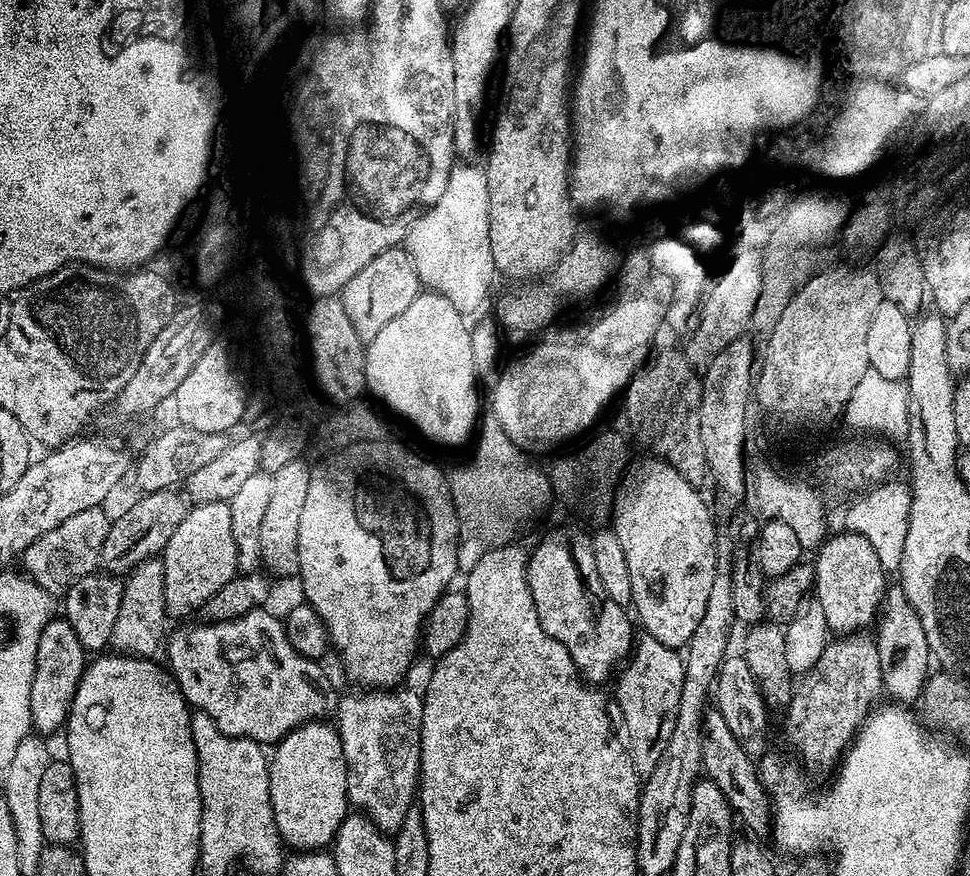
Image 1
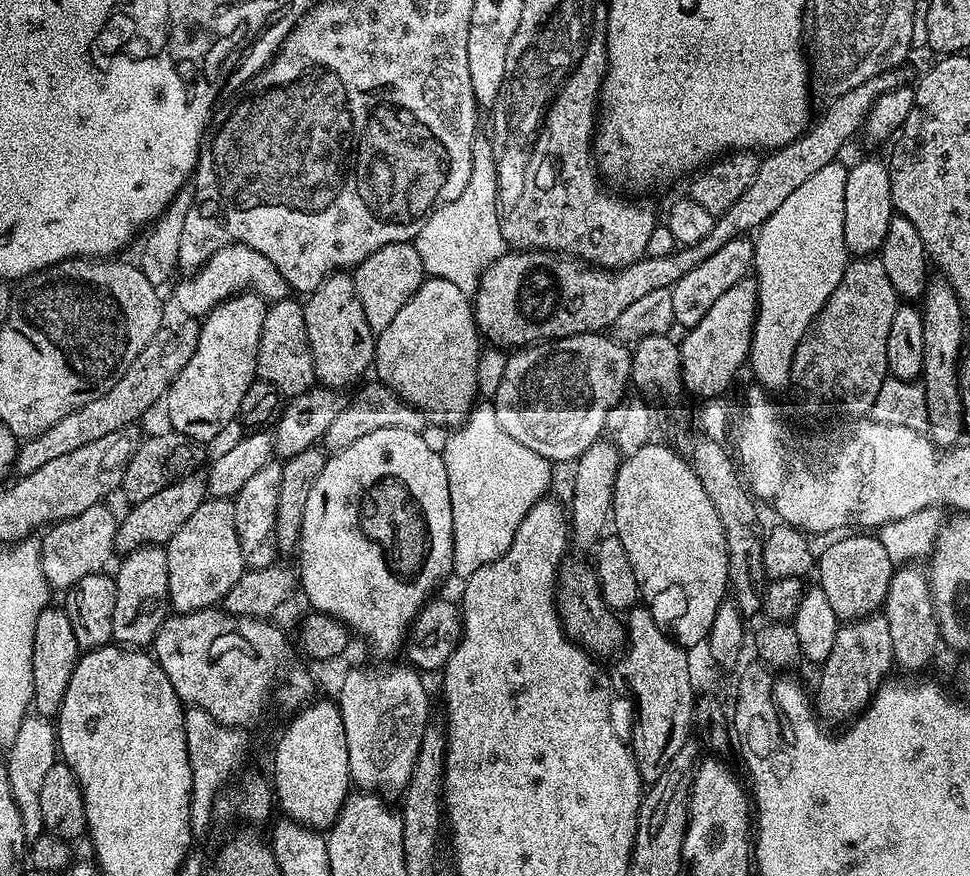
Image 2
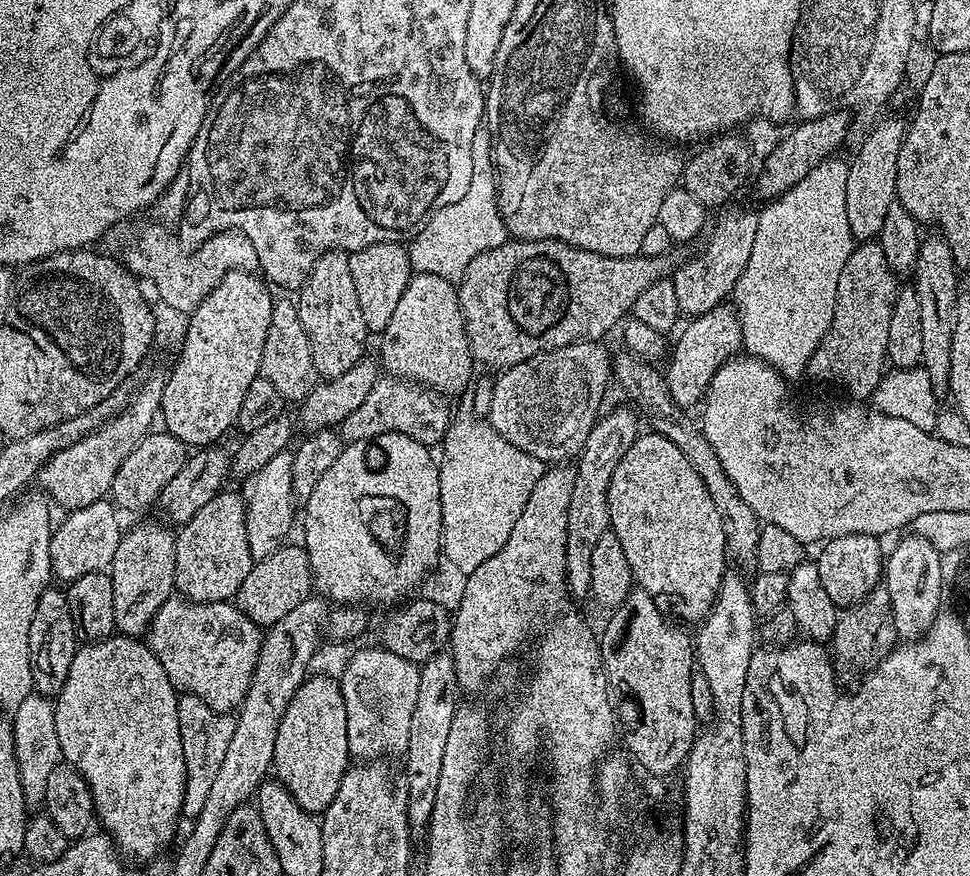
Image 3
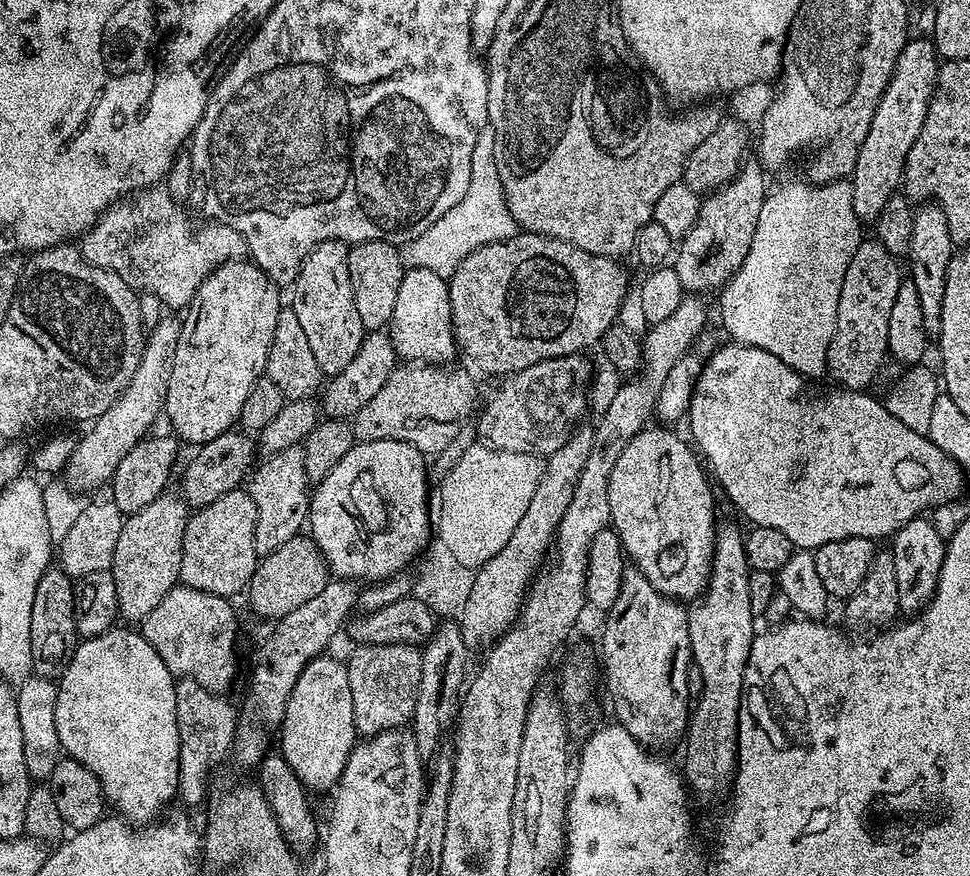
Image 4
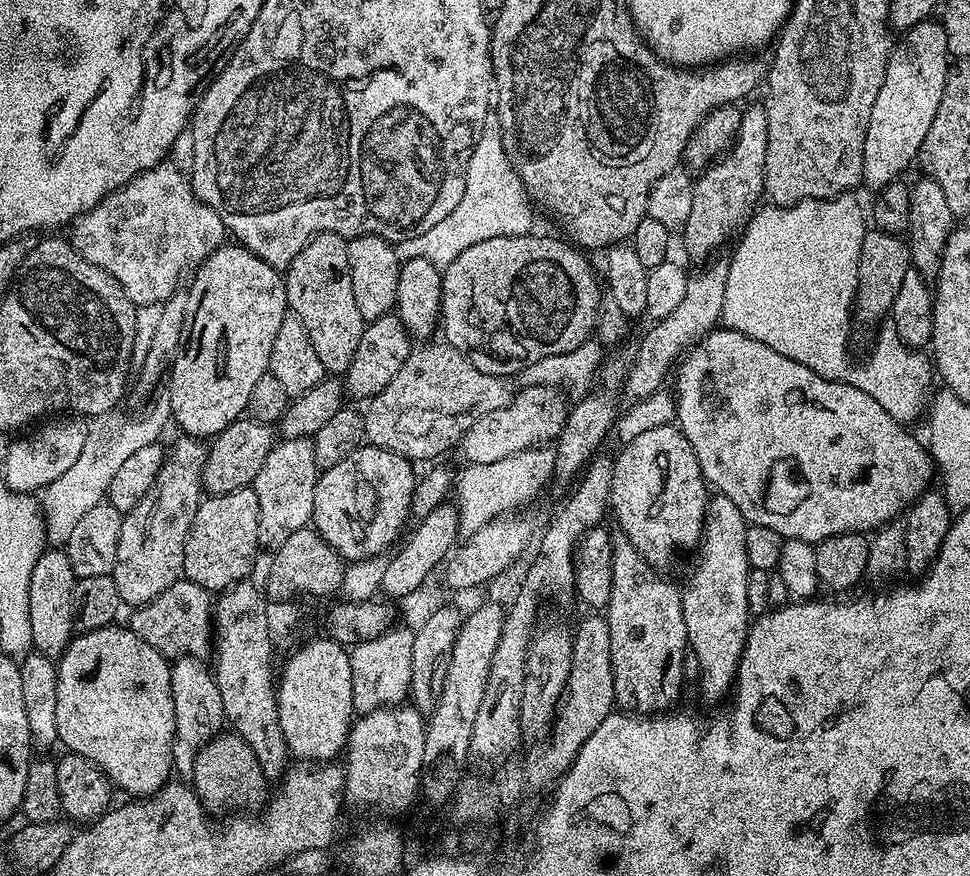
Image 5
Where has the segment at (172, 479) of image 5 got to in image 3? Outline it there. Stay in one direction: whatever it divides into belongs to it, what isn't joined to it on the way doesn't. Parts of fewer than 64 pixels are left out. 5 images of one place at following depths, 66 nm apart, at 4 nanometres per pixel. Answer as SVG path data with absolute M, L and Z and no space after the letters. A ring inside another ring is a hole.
M167 523L164 524L140 524L129 532L127 529L118 542L118 550L114 550L110 575L114 582L117 633L143 637L158 610L174 595L178 579L176 532Z

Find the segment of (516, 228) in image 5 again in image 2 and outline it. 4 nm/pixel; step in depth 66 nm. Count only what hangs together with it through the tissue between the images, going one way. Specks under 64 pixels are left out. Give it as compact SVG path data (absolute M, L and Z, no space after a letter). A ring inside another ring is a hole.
M477 135L472 142L472 161L470 162L470 180L466 182L466 188L458 198L449 204L441 203L424 220L422 230L415 238L415 246L422 258L422 266L429 277L437 276L446 282L454 282L458 290L469 294L475 293L480 285L480 276L486 271L499 256L503 256L506 245L500 229L500 210L496 203L498 191L498 174L494 162L494 150L492 141L487 135Z

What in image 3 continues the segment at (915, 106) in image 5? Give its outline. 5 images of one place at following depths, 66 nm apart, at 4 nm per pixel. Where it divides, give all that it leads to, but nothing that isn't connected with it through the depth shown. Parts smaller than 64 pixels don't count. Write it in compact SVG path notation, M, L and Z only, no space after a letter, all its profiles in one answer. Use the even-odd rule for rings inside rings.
M884 120L864 141L856 152L856 157L848 164L846 174L846 218L850 222L852 239L856 242L872 242L890 214L890 206L897 203L896 171L898 170L898 150L904 141L905 121Z

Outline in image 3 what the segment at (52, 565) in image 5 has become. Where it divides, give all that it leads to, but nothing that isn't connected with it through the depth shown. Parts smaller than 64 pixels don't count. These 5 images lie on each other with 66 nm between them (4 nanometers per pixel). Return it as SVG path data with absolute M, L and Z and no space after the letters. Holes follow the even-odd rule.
M55 586L45 588L34 610L34 622L30 622L32 682L37 693L49 698L60 693L70 674L70 666L76 657L78 647L76 636L78 637L76 617L72 611L72 601L68 599L67 591L59 592Z

